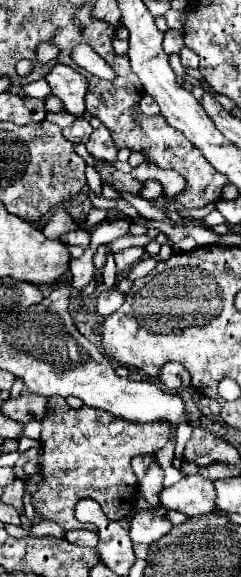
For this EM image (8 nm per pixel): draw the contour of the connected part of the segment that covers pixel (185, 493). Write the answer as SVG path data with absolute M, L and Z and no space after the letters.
M189 475L159 493L159 507L179 511L187 517L205 515L215 509L215 487L197 475Z

